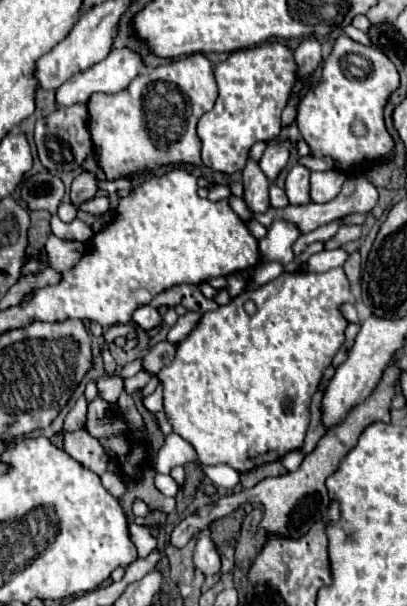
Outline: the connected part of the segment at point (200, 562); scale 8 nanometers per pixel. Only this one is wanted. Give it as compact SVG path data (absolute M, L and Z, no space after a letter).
M203 530L199 534L199 540L197 540L197 546L193 552L193 562L195 562L195 568L199 568L205 576L219 574L219 570L221 570L221 560L219 560L219 554L217 554L213 542L209 540L209 530Z

